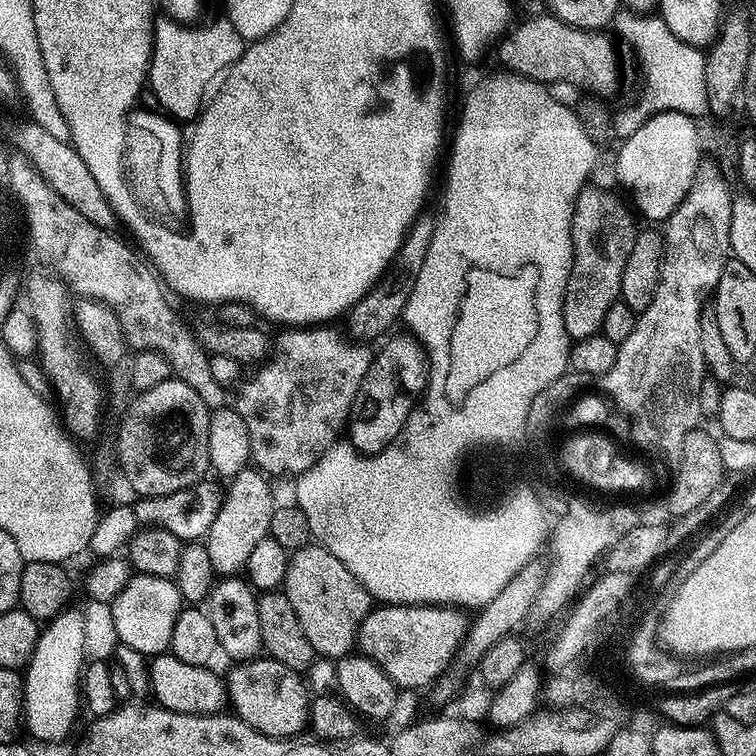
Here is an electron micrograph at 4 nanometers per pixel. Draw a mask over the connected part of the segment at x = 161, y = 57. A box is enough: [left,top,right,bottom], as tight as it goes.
[148,16,240,119]

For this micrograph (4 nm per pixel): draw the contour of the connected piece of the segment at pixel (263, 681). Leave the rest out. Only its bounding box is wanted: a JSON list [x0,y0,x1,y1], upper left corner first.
[226,658,310,738]

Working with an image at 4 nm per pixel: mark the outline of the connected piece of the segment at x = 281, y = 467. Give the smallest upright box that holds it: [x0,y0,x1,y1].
[235,326,373,477]

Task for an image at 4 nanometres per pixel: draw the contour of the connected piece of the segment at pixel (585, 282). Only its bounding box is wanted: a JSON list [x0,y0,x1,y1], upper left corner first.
[562,187,638,342]

